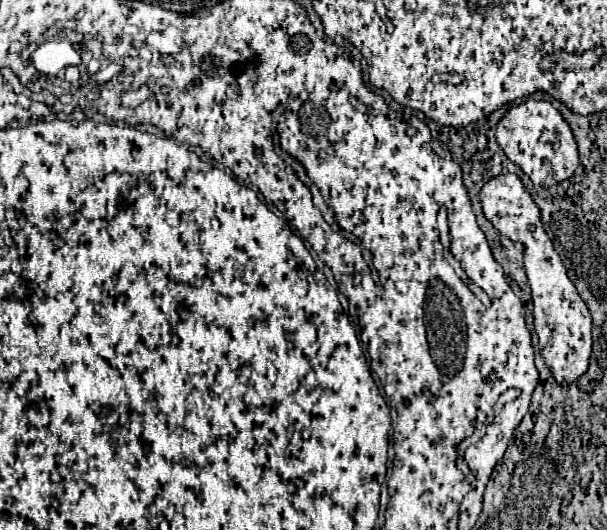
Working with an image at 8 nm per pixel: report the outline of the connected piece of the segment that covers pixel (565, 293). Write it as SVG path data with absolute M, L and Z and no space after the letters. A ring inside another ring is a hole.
M501 174L489 180L481 190L481 206L493 226L513 242L525 246L525 270L531 286L535 332L539 336L539 350L549 366L555 382L563 388L577 382L589 368L591 356L591 314L567 278L567 270L555 252L547 232L541 224L541 214L529 192L515 174Z

